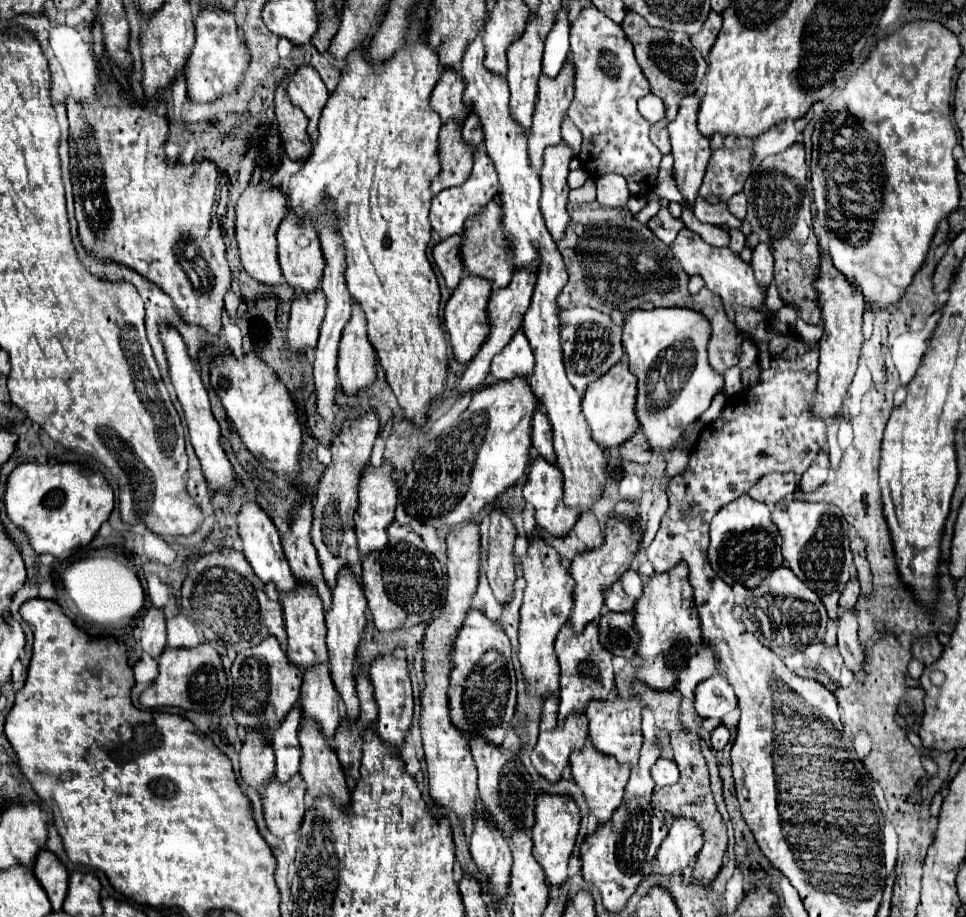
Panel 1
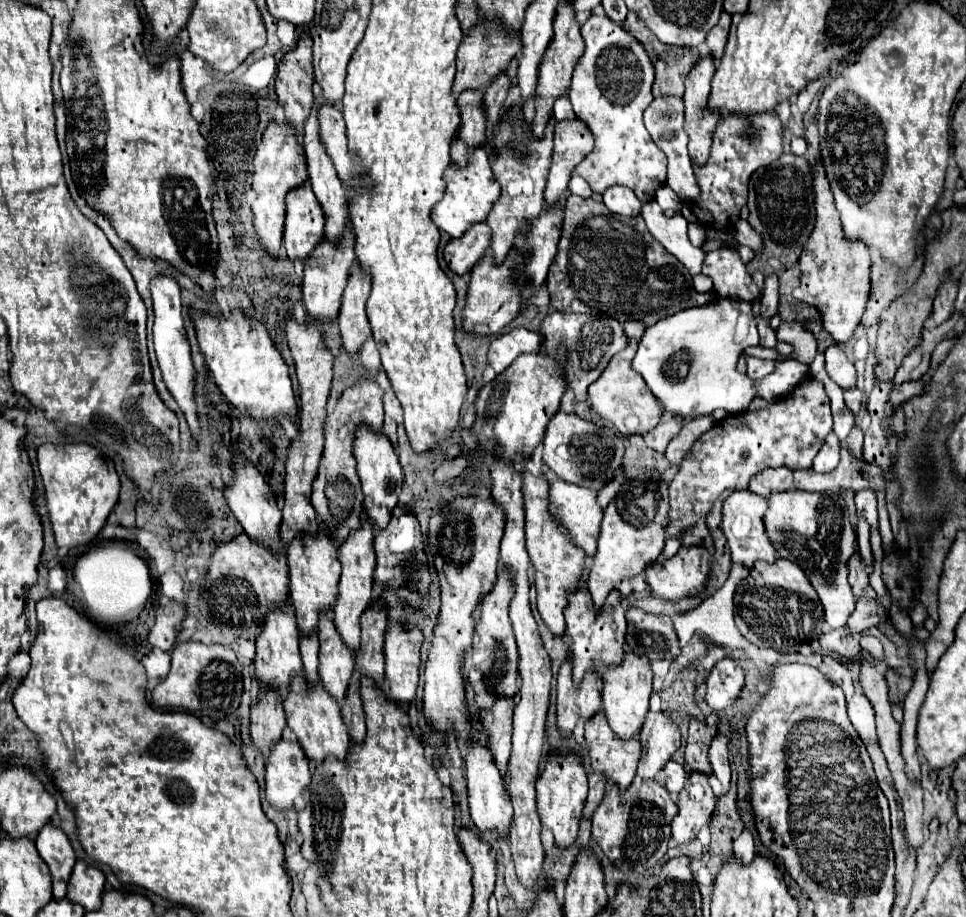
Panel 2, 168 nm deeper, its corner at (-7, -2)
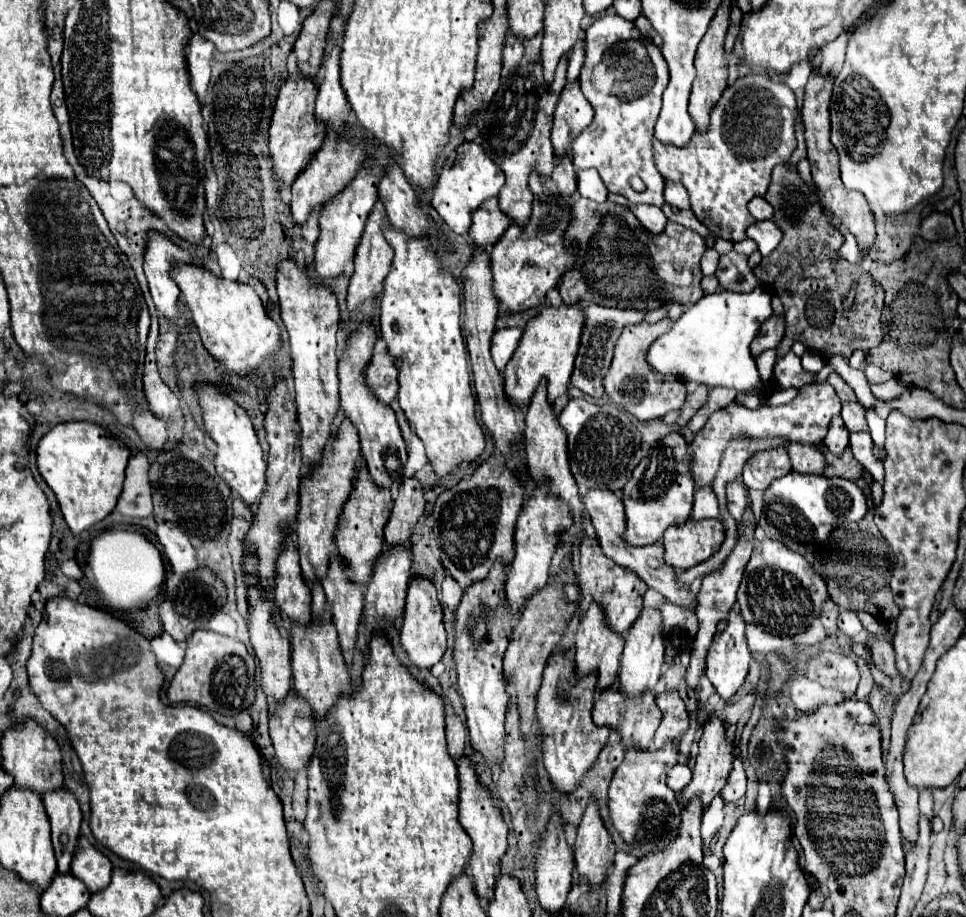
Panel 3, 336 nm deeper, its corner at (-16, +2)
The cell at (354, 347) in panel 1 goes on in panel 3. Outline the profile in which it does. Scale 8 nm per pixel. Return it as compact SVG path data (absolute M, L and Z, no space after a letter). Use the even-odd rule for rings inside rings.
M376 202L372 208L372 214L368 216L366 228L364 228L364 238L360 238L360 246L356 248L356 258L354 258L354 272L350 276L350 288L348 288L348 308L358 308L364 300L368 298L378 298L382 294L382 282L390 272L392 266L392 256L394 250L384 238L384 226L386 226L386 214L384 214L384 204Z

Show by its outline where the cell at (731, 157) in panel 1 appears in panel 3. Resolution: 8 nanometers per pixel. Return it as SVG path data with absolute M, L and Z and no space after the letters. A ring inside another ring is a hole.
M764 74L740 76L734 84L728 84L724 88L720 102L716 102L716 106L710 110L710 126L706 128L706 132L696 130L688 146L676 148L656 138L652 140L656 166L666 184L682 184L686 188L694 216L714 236L724 238L728 242L742 242L748 238L746 228L756 224L756 218L748 212L748 202L756 196L762 198L766 194L772 168L778 162L788 162L790 154L796 148L796 138L794 138L796 114L798 114L796 98L794 98L794 92L788 88L788 84L772 80L770 76L764 76Z

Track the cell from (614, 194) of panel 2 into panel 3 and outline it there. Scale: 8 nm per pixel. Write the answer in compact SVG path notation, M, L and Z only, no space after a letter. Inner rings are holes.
M628 204L630 212L640 220L640 224L650 230L650 234L662 234L666 226L666 216L660 208L650 204Z

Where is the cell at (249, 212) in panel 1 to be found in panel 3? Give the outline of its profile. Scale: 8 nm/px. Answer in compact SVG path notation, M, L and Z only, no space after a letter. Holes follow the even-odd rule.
M300 72L294 78L286 78L282 84L276 106L270 120L270 156L274 162L274 178L276 186L290 186L300 170L310 162L312 154L322 146L326 136L326 126L316 122L314 102L316 102L318 86L312 78L300 78Z

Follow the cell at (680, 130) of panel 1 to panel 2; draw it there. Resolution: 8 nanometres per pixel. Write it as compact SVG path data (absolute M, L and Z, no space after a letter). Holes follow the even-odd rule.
M705 54L693 72L685 78L685 132L689 136L689 156L697 166L707 162L711 150L711 134L719 124L719 114L707 108L713 74L713 58Z

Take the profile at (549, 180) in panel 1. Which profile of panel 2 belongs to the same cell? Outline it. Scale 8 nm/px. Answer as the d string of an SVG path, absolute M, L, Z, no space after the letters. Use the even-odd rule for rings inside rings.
M577 118L573 122L557 122L555 124L555 148L551 170L545 186L545 206L553 208L555 204L563 204L567 196L567 186L571 176L575 174L577 164L589 154L593 148L591 132Z

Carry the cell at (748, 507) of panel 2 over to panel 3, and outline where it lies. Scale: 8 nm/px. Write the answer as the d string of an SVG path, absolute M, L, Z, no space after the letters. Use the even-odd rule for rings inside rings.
M740 480L728 482L726 484L726 508L728 508L730 516L734 520L738 520L738 524L742 524L742 514L744 514L746 506L750 506L750 494L748 494L746 486Z

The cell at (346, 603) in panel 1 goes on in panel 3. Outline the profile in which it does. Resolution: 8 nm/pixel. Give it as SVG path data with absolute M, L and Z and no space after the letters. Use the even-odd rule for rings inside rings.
M360 466L356 478L354 478L354 488L348 496L348 502L344 504L344 518L340 518L340 530L336 530L336 546L338 554L348 562L350 576L358 584L368 584L372 576L372 566L376 556L382 554L384 548L384 526L390 518L392 512L392 494L390 490L384 490L372 482L372 476L368 474L366 466Z

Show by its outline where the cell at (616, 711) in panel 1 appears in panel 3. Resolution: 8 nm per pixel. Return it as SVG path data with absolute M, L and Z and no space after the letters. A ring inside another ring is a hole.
M642 608L632 630L626 634L624 652L620 656L620 686L626 696L640 698L644 690L654 688L660 678L660 668L664 664L664 640L660 638L660 610Z

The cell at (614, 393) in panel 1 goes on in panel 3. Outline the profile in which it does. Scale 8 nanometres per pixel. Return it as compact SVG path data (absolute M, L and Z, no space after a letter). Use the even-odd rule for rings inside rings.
M662 318L656 324L648 324L648 322L640 322L636 326L626 326L616 342L616 352L614 352L614 360L612 366L606 374L604 380L604 388L606 394L620 404L624 410L628 410L634 418L638 420L656 420L666 416L672 410L680 410L684 400L686 400L686 384L684 382L676 382L676 378L672 378L672 382L664 382L664 378L660 378L660 374L656 374L656 370L652 370L652 366L646 364L646 352L650 348L650 344L664 332L670 330L674 322L670 318Z

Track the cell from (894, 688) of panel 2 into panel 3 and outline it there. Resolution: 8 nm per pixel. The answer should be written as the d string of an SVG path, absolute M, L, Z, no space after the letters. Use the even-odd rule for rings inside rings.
M876 640L872 642L872 658L876 666L890 678L898 678L898 670L894 666L894 648L886 640Z

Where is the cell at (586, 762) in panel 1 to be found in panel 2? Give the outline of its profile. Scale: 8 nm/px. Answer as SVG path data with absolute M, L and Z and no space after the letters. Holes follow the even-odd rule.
M599 712L595 714L587 724L585 724L585 744L587 744L587 754L589 754L589 760L591 760L591 766L595 772L603 774L607 778L609 784L617 786L619 792L623 794L629 784L633 782L633 776L635 776L635 770L637 770L637 764L639 764L639 758L641 758L641 744L639 744L639 736L637 738L631 738L631 740L621 740L617 738L607 720L605 720L605 714Z

